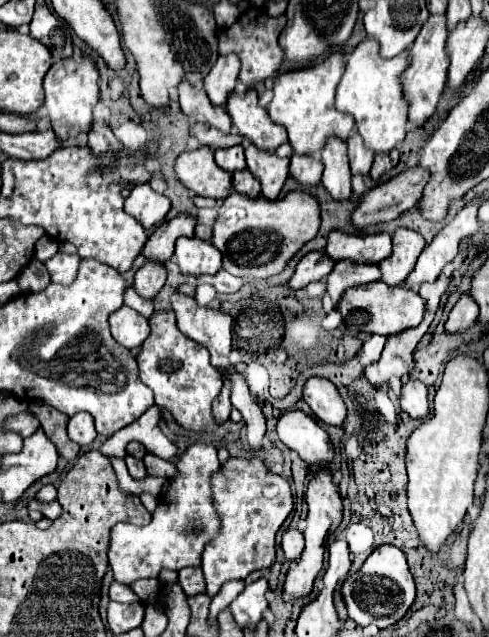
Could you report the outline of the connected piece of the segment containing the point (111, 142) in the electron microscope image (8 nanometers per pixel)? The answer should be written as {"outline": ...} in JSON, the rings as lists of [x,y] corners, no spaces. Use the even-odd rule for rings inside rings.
{"outline":[[[93,121],[91,131],[89,131],[89,147],[93,153],[101,155],[105,151],[121,151],[123,145],[111,131],[111,127],[105,121]]]}

